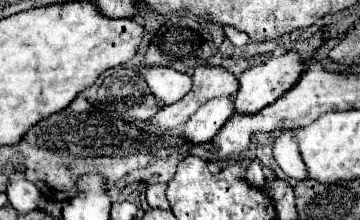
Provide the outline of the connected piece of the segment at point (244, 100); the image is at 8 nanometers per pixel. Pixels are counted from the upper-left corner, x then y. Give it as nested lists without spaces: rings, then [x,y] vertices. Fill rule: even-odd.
[[[289,52],[279,58],[269,58],[267,62],[243,72],[239,76],[239,92],[235,94],[237,114],[255,114],[275,102],[297,84],[303,70],[303,58]]]

